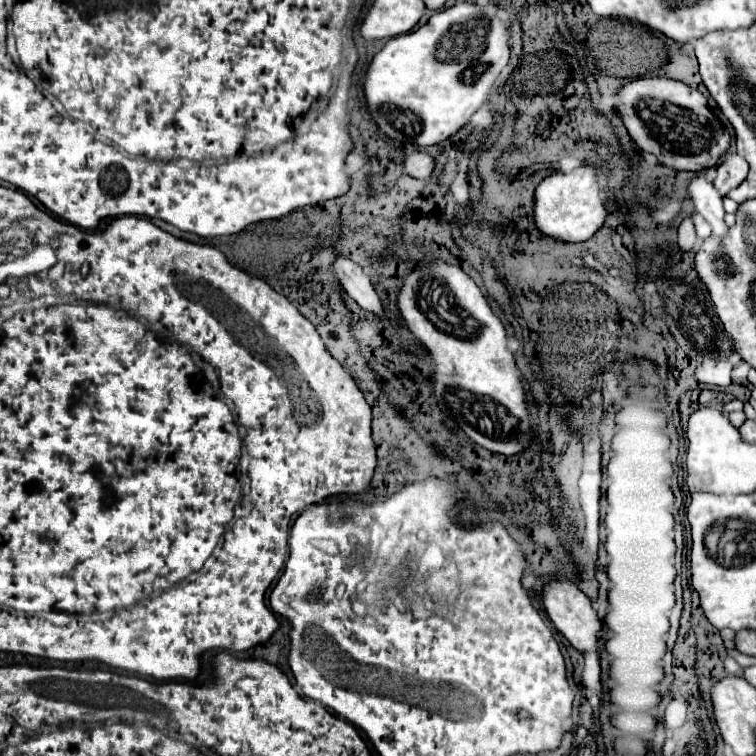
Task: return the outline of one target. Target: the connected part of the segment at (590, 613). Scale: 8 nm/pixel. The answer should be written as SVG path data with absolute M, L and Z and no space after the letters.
M555 581L551 585L545 587L545 595L543 595L543 603L547 609L549 619L553 621L553 625L567 637L567 641L579 651L579 653L587 653L587 651L595 651L599 655L599 641L597 641L597 633L603 627L603 621L597 617L597 613L591 607L591 601L587 599L587 595L575 585L575 583L567 583L567 581Z

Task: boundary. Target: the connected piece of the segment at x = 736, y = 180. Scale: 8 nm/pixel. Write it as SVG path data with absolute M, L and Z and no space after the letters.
M727 153L725 159L717 165L717 177L715 177L715 189L721 197L725 197L731 189L739 187L747 177L747 163L737 153Z

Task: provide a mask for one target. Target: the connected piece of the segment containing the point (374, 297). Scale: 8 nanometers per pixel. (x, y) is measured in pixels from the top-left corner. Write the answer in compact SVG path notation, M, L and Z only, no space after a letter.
M339 257L333 263L333 271L339 277L339 281L341 281L343 289L347 291L347 295L361 309L373 313L377 319L385 317L385 311L383 311L383 305L381 305L381 299L379 299L375 287L371 285L369 277L365 275L365 271L357 263L353 263L353 261L345 259L345 257Z

